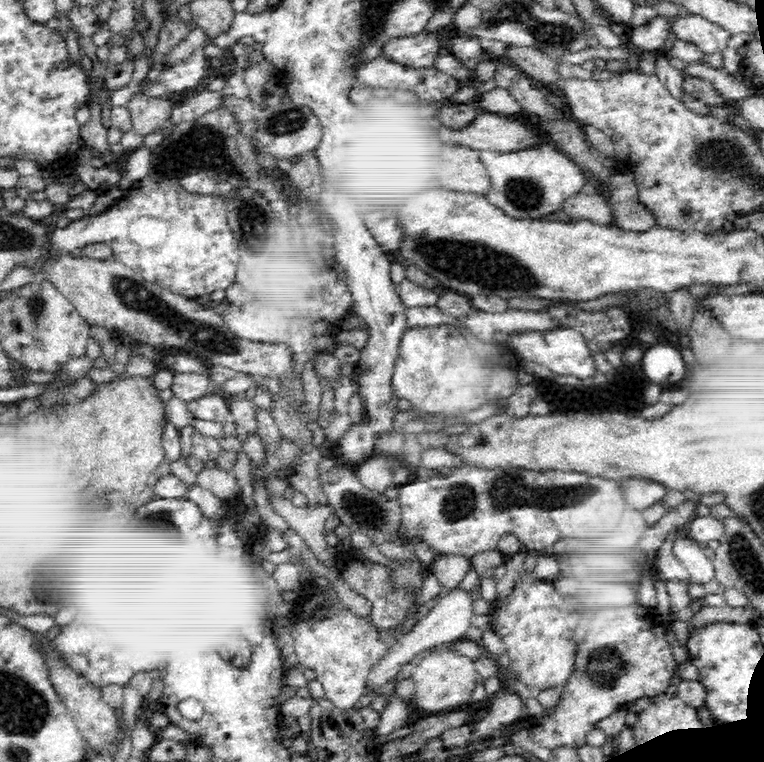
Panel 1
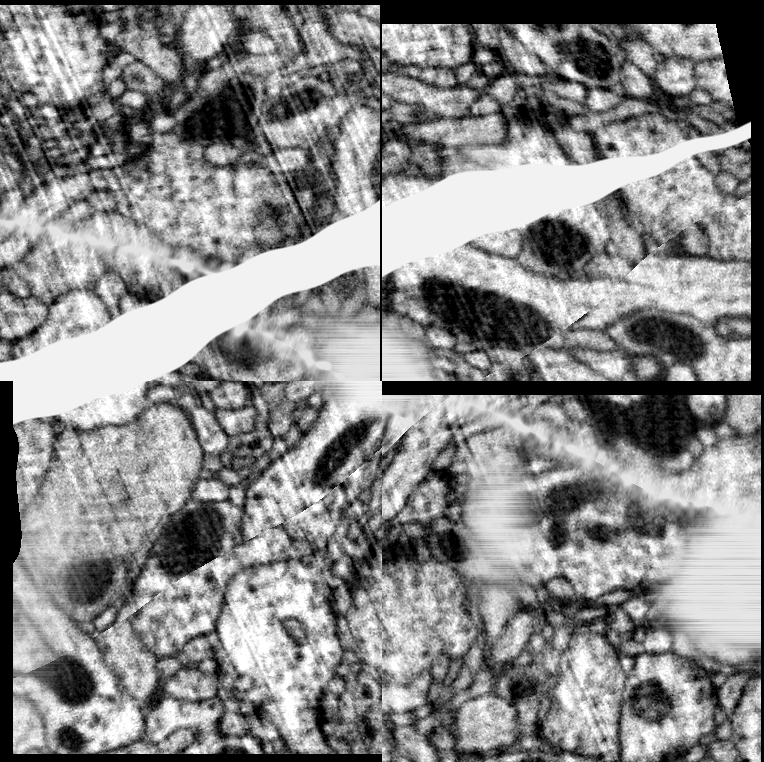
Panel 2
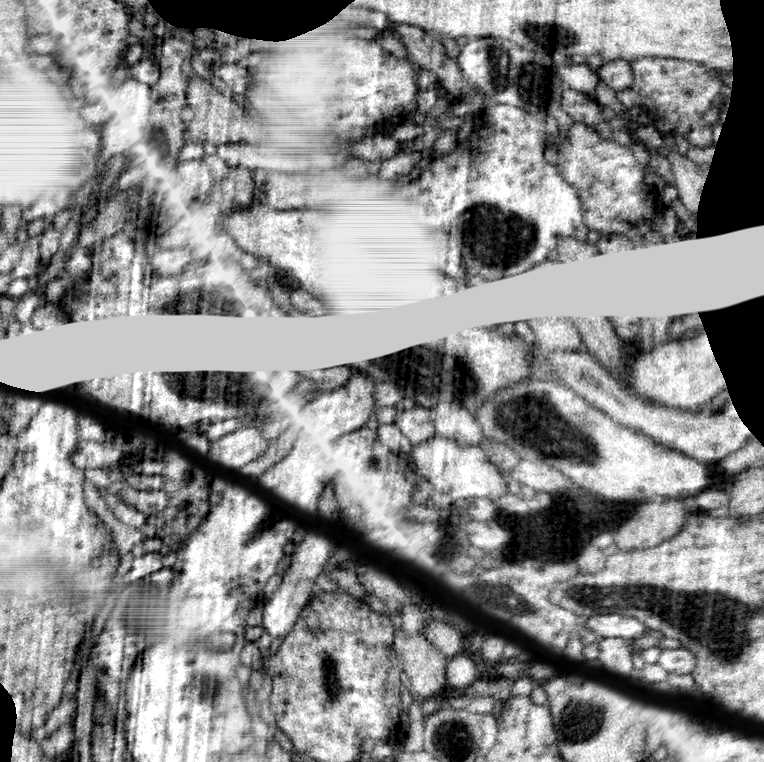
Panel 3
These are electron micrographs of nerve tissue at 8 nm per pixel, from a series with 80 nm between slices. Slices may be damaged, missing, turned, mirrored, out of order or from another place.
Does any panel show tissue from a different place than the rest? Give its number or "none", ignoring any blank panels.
none

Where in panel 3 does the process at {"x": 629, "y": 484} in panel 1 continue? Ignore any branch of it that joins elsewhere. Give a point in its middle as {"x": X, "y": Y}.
{"x": 615, "y": 626}

